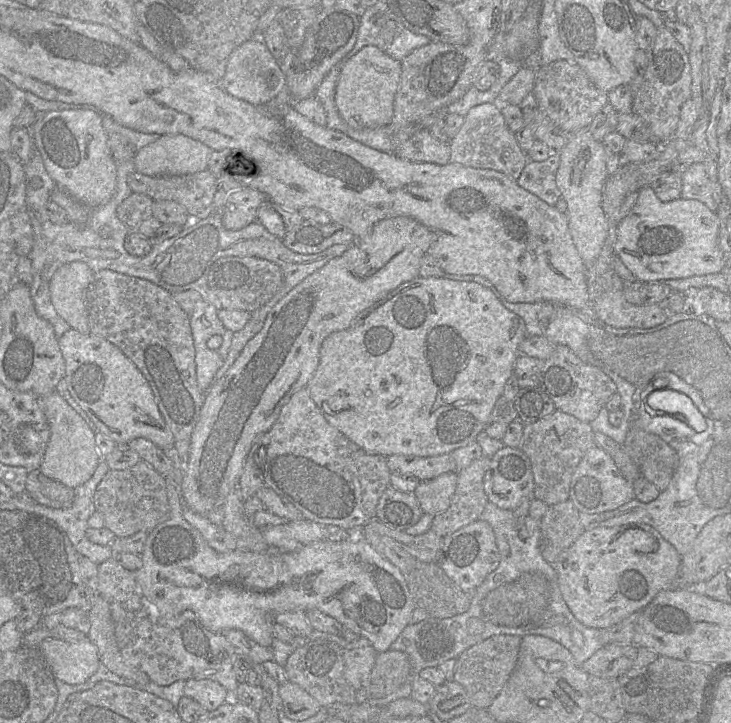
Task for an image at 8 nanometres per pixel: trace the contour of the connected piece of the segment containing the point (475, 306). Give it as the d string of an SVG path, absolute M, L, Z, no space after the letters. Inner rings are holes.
M417 277L401 284L383 300L360 314L348 329L328 336L320 348L320 361L316 372L306 387L327 422L367 453L383 455L386 458L395 454L418 457L449 454L476 441L478 434L484 431L497 400L513 375L515 361L518 356L523 355L520 354L520 345L527 336L524 320L505 308L492 290L475 282Z

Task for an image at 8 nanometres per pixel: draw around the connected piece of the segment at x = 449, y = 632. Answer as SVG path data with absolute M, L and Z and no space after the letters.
M490 502L485 506L479 519L488 522L494 531L500 563L472 592L470 607L466 612L449 618L430 616L421 622L410 623L392 643L391 649L402 651L408 655L413 676L418 676L424 668L438 667L448 659L457 659L469 647L498 634L521 637L539 634L549 637L567 648L574 661L580 666L599 648L608 643L607 629L585 626L576 619L564 601L556 569L553 564L543 558L540 551L541 519L534 519L530 515L520 518L515 516L514 511L501 509Z

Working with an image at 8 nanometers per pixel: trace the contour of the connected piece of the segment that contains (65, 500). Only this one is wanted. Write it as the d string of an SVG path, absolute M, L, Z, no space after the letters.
M39 468L29 472L26 493L39 504L55 509L70 507L75 498L75 488L45 476Z

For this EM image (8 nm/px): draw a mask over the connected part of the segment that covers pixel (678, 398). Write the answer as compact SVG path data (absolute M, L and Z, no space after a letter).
M671 389L656 390L647 398L650 408L680 419L697 432L706 430L706 418L687 395Z

